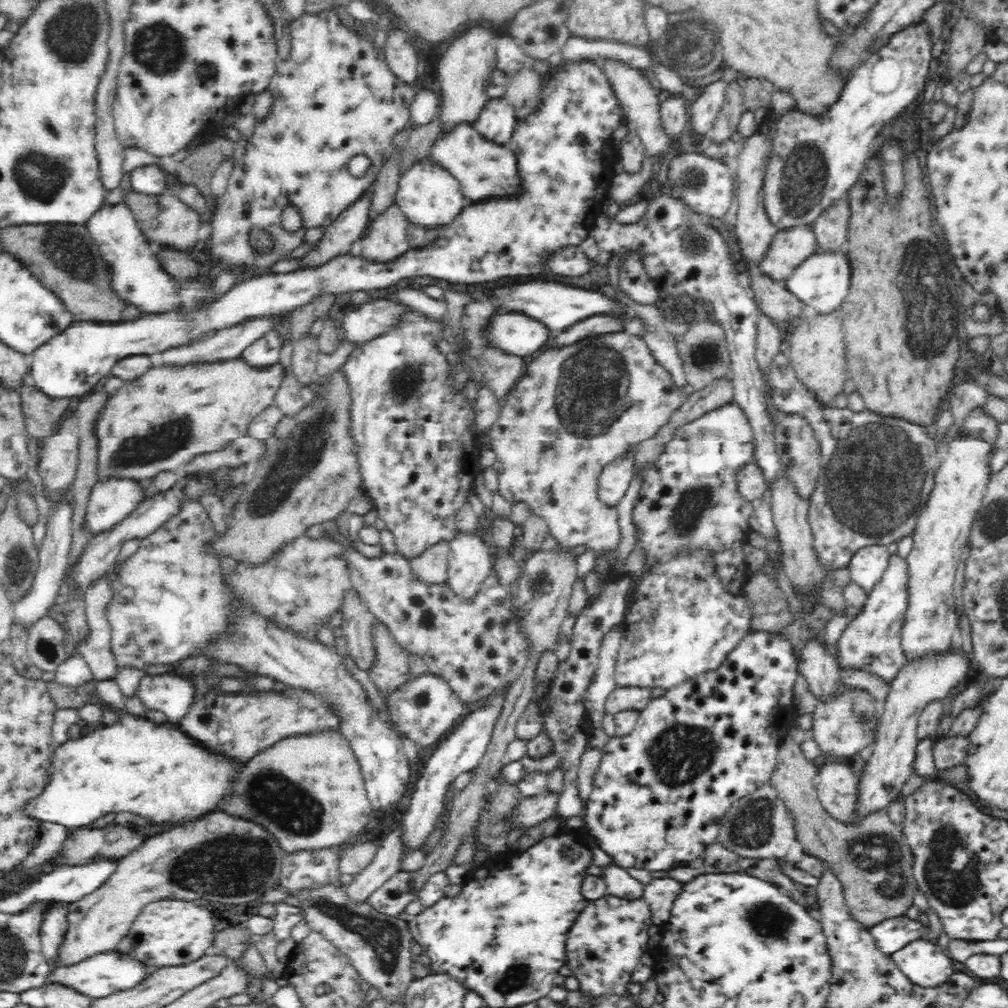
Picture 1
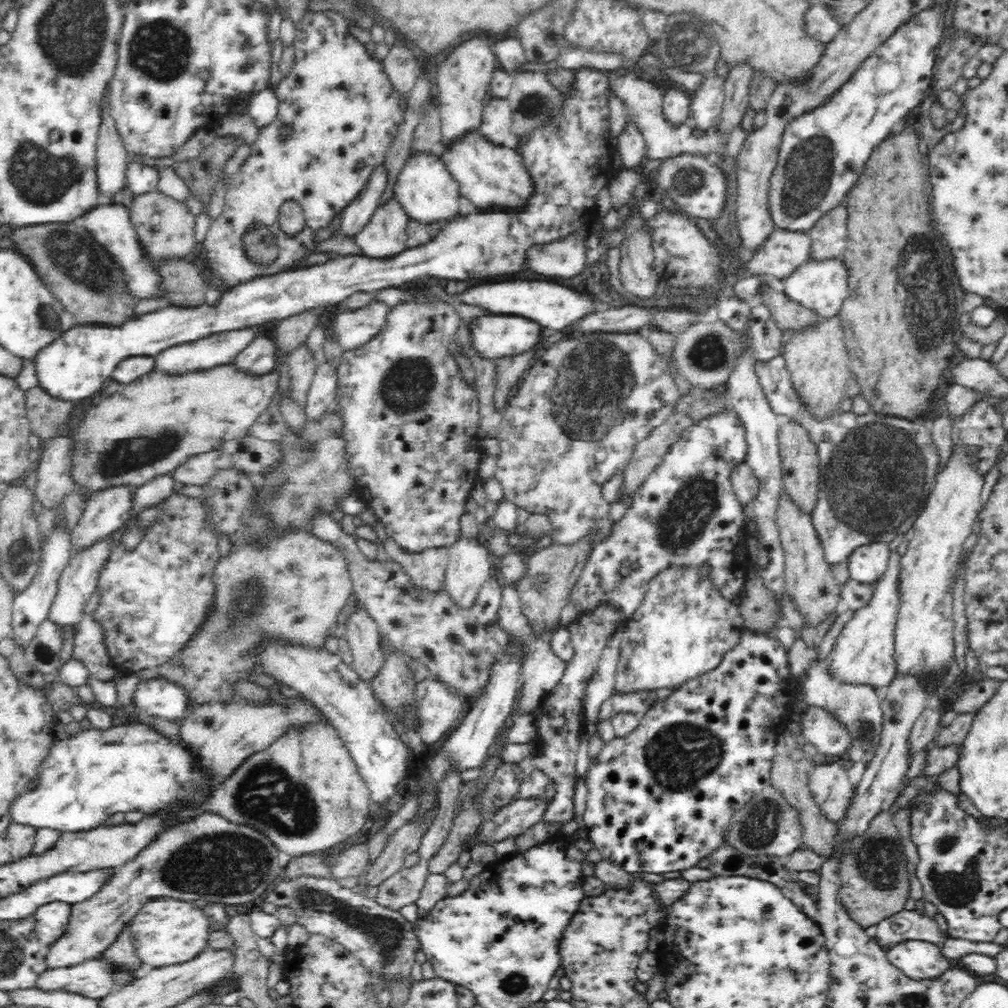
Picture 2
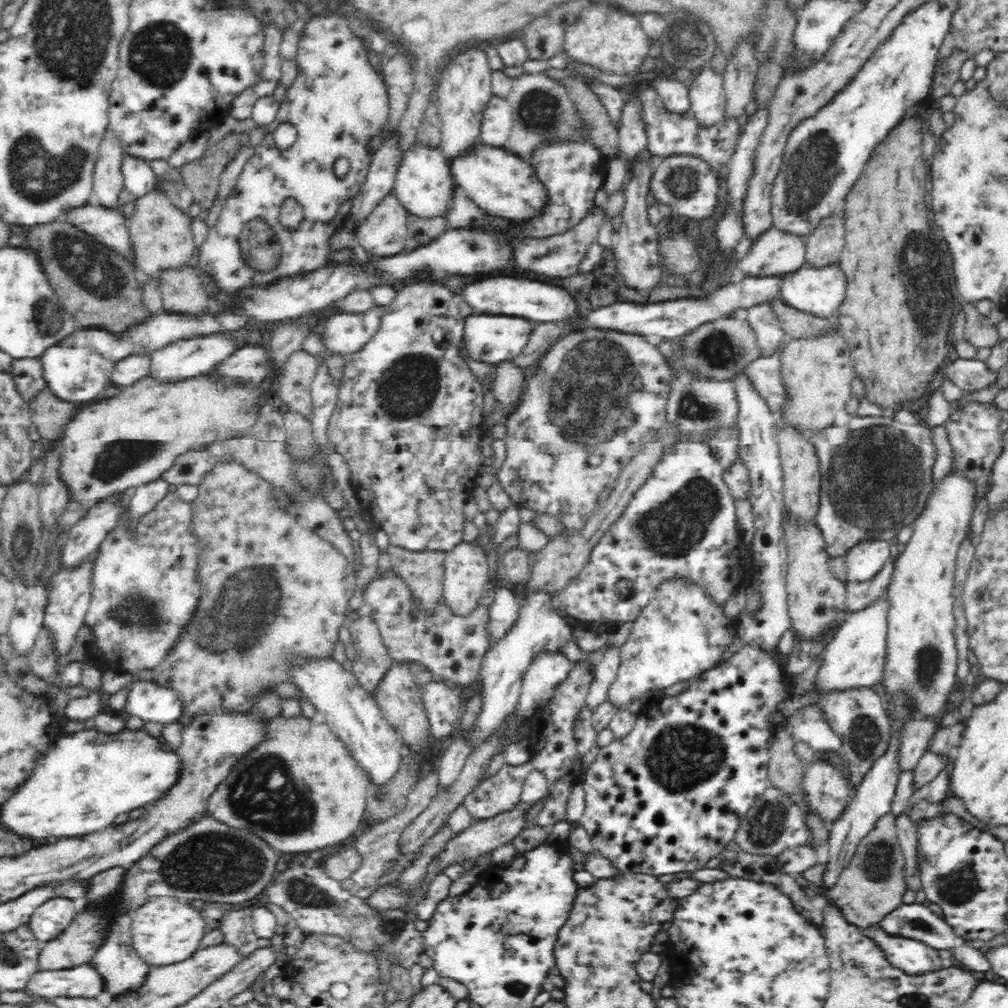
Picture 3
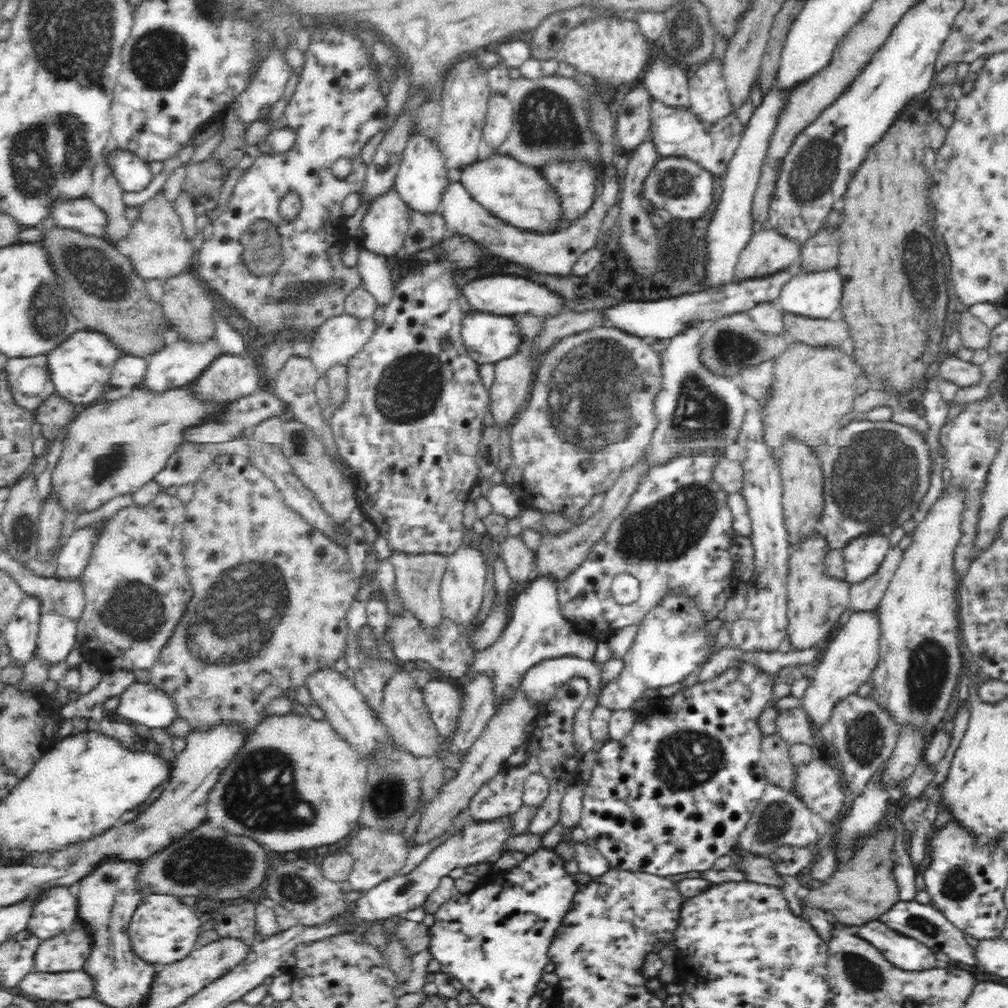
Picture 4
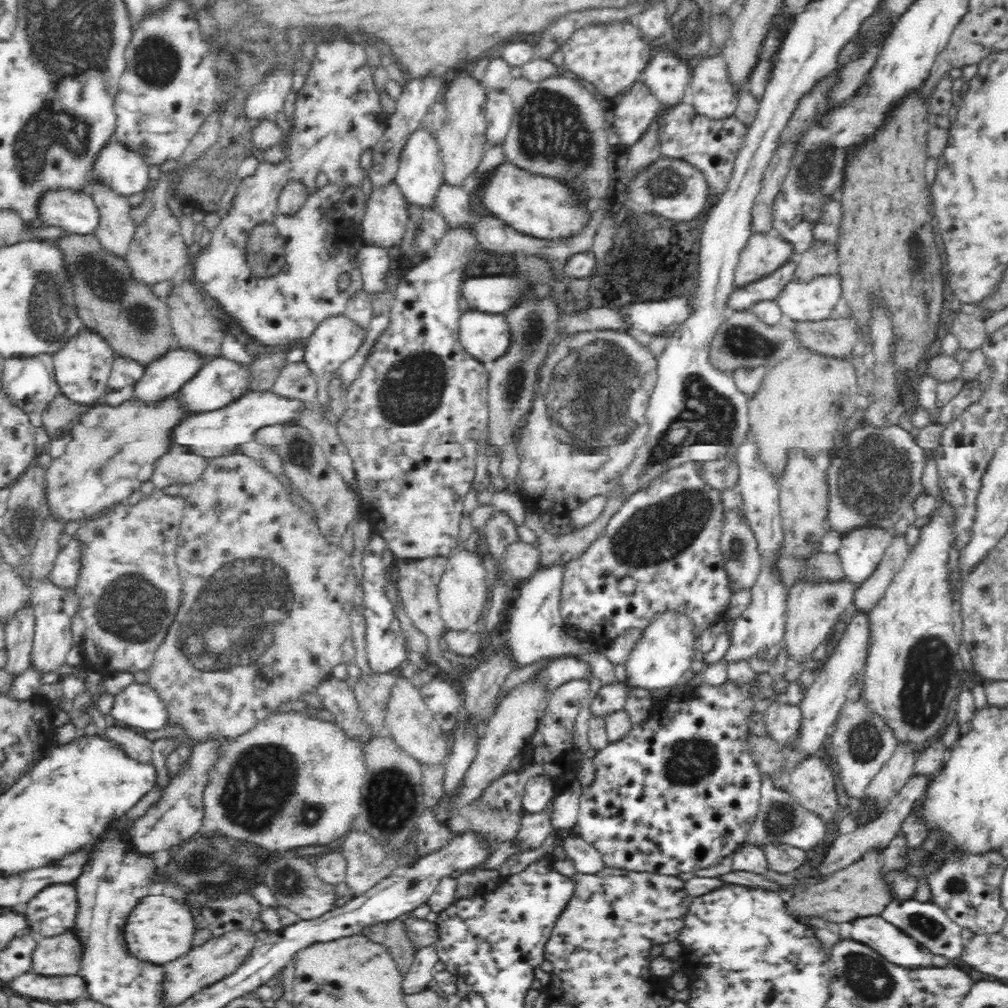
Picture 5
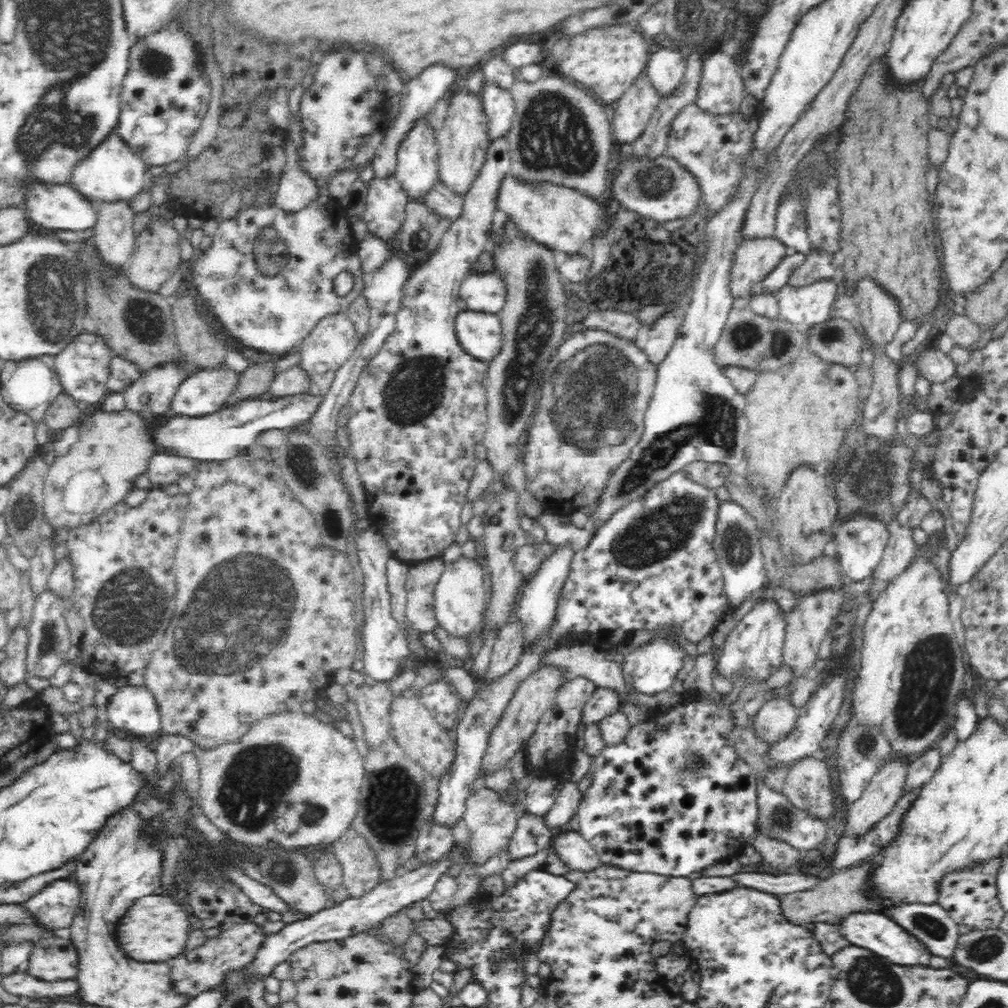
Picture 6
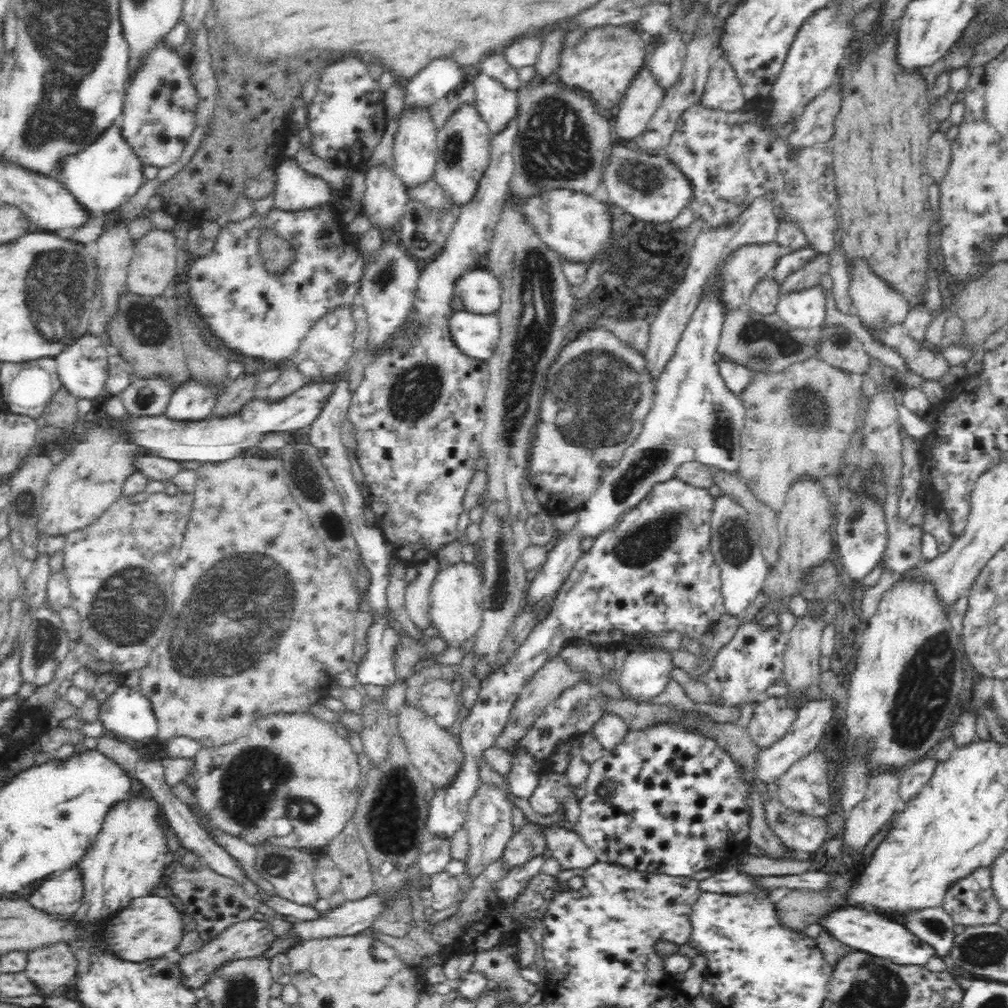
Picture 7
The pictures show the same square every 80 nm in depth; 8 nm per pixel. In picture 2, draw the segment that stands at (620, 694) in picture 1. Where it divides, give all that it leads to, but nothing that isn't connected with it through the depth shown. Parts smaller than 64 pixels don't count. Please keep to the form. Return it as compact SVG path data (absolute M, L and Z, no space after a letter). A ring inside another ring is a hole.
M654 691L630 692L630 694L613 694L600 706L598 723L611 720L619 713L633 713L636 716L646 713L654 702Z

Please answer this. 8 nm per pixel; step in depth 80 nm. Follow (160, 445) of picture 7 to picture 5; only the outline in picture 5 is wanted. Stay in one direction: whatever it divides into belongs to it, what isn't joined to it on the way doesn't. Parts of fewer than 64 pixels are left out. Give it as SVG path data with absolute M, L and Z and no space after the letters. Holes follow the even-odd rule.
M246 392L239 399L232 401L224 408L197 415L188 414L182 417L170 430L170 446L176 444L196 456L210 460L220 456L232 456L240 446L254 441L254 434L260 428L272 425L294 425L306 410L306 401L286 398L266 392Z

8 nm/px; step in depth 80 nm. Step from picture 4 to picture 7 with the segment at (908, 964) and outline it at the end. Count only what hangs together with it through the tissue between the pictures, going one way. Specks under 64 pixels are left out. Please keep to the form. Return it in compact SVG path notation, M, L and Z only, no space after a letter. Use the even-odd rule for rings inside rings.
M854 906L834 907L828 911L828 914L822 915L817 923L824 928L825 932L831 934L841 944L848 945L850 949L868 952L868 954L880 956L880 958L890 958L894 964L924 966L926 962L930 962L936 956L936 950L930 944L908 932L904 926L900 926L896 922L888 922L884 918L876 918L876 914L868 914L866 910L860 910Z

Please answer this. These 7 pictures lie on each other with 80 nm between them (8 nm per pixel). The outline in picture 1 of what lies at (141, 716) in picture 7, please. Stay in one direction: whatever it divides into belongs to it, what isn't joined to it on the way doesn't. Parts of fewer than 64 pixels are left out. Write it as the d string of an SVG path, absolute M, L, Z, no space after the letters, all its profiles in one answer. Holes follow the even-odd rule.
M171 673L146 675L136 691L148 711L162 712L170 724L180 724L194 702L195 687Z

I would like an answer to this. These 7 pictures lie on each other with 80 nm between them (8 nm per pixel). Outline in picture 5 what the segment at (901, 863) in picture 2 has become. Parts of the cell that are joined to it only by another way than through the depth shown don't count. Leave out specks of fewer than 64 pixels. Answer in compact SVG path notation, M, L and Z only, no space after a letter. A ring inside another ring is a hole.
M880 851L867 852L859 861L828 875L823 882L809 885L804 892L791 893L786 897L785 909L794 919L821 918L826 922L840 924L850 922L860 915L880 915L886 905L893 900L892 887L884 877L884 868L880 866Z

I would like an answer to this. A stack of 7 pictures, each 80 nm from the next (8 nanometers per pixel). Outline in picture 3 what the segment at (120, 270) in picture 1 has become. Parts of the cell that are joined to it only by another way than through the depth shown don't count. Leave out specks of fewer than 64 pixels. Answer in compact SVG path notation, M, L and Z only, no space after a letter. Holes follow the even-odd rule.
M92 200L69 208L56 220L76 226L80 231L94 236L101 244L112 247L122 255L131 254L127 219L120 210L104 208Z

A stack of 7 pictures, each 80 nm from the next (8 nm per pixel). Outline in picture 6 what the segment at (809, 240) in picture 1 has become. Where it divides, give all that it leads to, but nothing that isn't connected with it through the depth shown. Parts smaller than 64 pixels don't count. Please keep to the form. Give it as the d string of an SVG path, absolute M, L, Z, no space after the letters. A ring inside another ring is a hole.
M775 238L740 241L729 270L729 293L733 300L748 300L748 296L786 256L785 248Z

